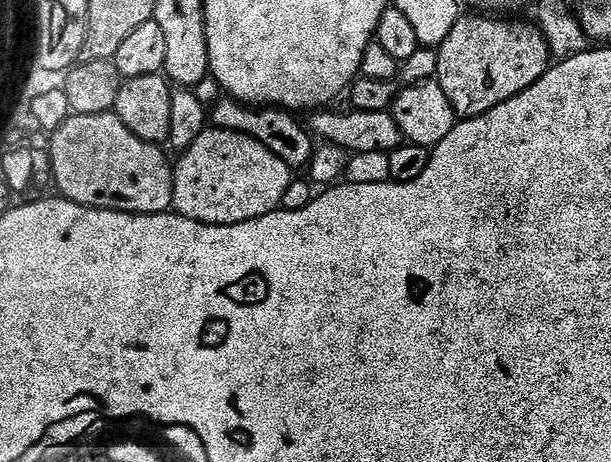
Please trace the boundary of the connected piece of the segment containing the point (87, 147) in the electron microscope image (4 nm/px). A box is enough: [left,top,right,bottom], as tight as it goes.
[50,112,173,216]

